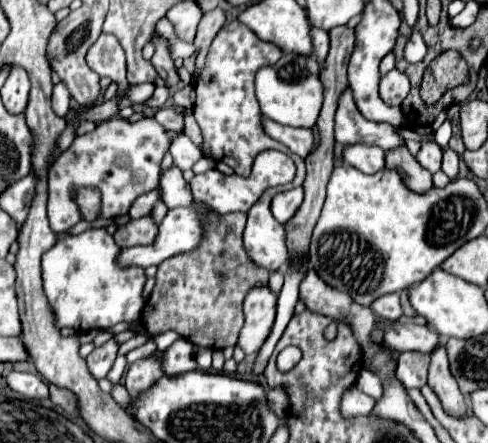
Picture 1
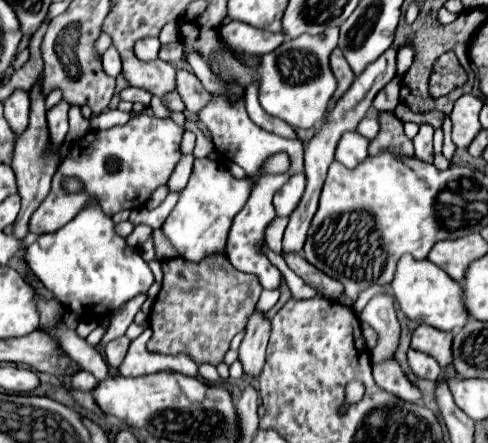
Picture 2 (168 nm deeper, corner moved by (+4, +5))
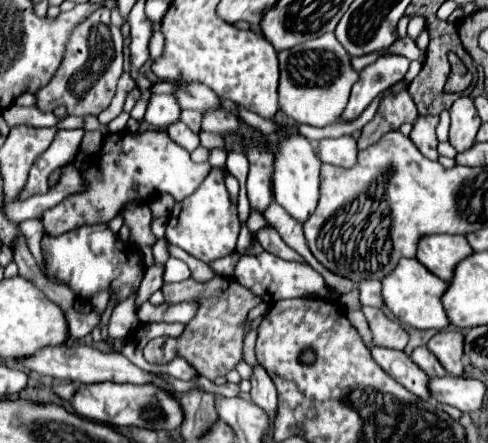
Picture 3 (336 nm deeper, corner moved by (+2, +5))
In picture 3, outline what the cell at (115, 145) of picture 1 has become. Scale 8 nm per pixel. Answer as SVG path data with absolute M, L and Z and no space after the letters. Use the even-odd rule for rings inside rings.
M124 130L108 134L102 142L100 158L82 172L86 190L68 196L58 206L42 214L44 234L60 236L84 224L110 222L126 204L150 204L152 198L162 192L172 194L176 200L184 200L202 184L206 172L210 172L210 164L194 164L190 160L190 152L176 144L168 132L146 130L132 134Z

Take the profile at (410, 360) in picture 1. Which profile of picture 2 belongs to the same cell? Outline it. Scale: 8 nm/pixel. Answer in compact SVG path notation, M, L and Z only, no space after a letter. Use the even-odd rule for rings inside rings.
M408 350L408 364L416 376L426 380L438 380L442 374L442 368L438 366L438 362L418 350ZM434 370L436 370L436 378L434 378Z

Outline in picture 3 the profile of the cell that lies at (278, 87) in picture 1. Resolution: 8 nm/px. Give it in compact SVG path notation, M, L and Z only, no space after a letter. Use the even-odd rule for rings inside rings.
M324 34L306 44L298 44L290 50L278 52L280 84L278 104L280 110L296 124L328 126L338 120L348 104L350 88L358 80L358 72L350 66L350 54L342 48L334 34Z

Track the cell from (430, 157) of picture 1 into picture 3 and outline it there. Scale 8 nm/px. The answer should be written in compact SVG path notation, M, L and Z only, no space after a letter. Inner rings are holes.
M418 116L418 120L414 122L414 128L410 132L410 140L430 160L438 160L436 126L438 126L438 116Z

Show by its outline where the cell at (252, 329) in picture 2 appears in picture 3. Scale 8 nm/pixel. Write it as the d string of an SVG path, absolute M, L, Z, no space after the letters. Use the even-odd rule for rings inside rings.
M262 364L252 366L252 378L250 378L252 390L250 390L250 398L256 406L260 406L262 410L268 412L270 420L274 420L274 412L276 412L276 388L274 382L270 380L268 372L262 370Z

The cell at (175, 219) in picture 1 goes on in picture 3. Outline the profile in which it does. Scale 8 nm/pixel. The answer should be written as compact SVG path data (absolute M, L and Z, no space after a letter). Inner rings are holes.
M212 168L206 180L190 194L186 200L178 202L178 216L176 220L168 220L166 226L166 238L192 254L198 260L212 262L216 258L222 258L236 248L240 232L240 222L238 222L238 212L236 204L230 198L230 192L224 184L224 172L220 168Z

